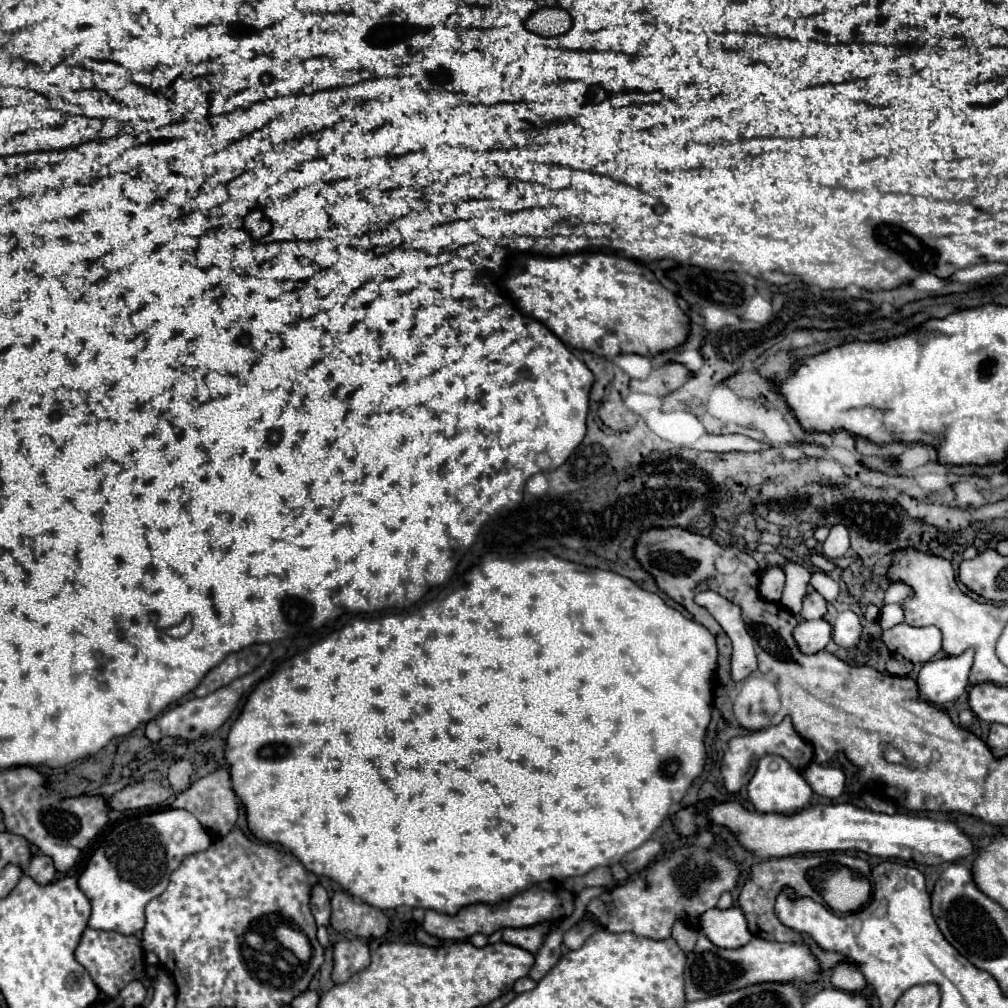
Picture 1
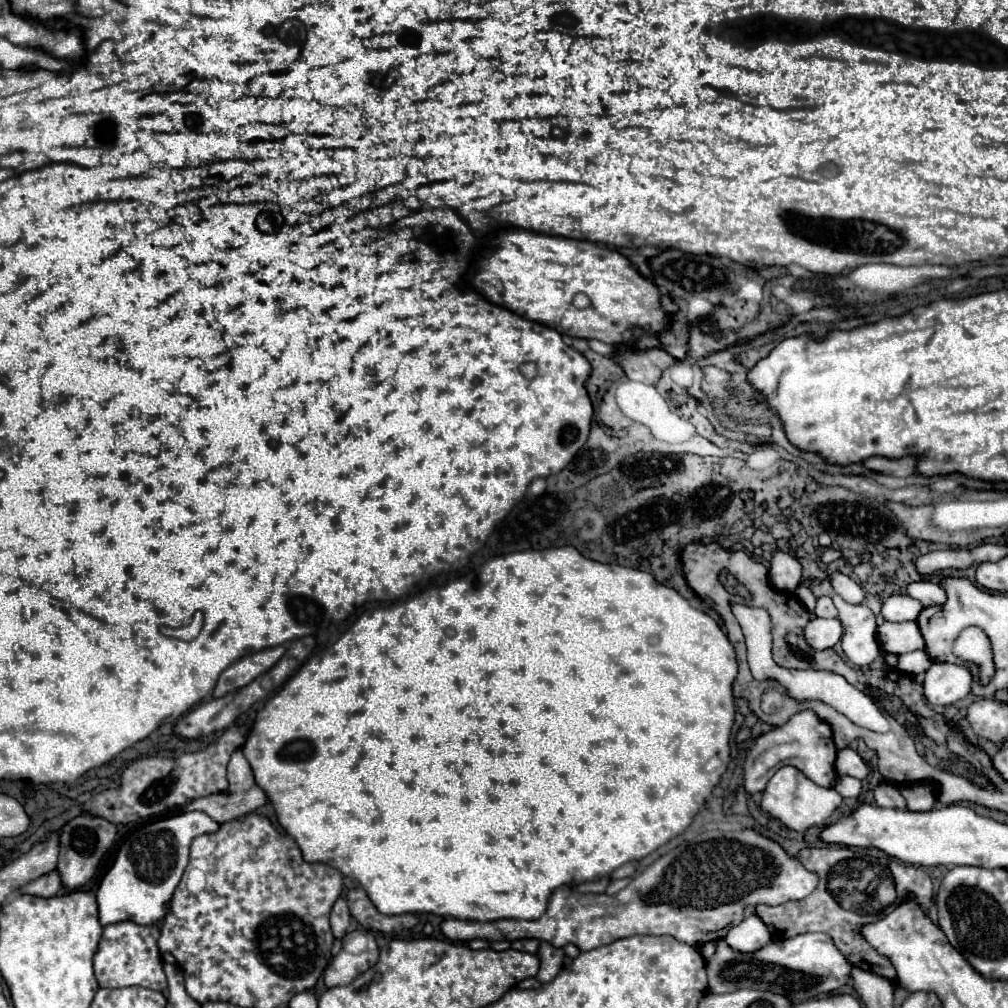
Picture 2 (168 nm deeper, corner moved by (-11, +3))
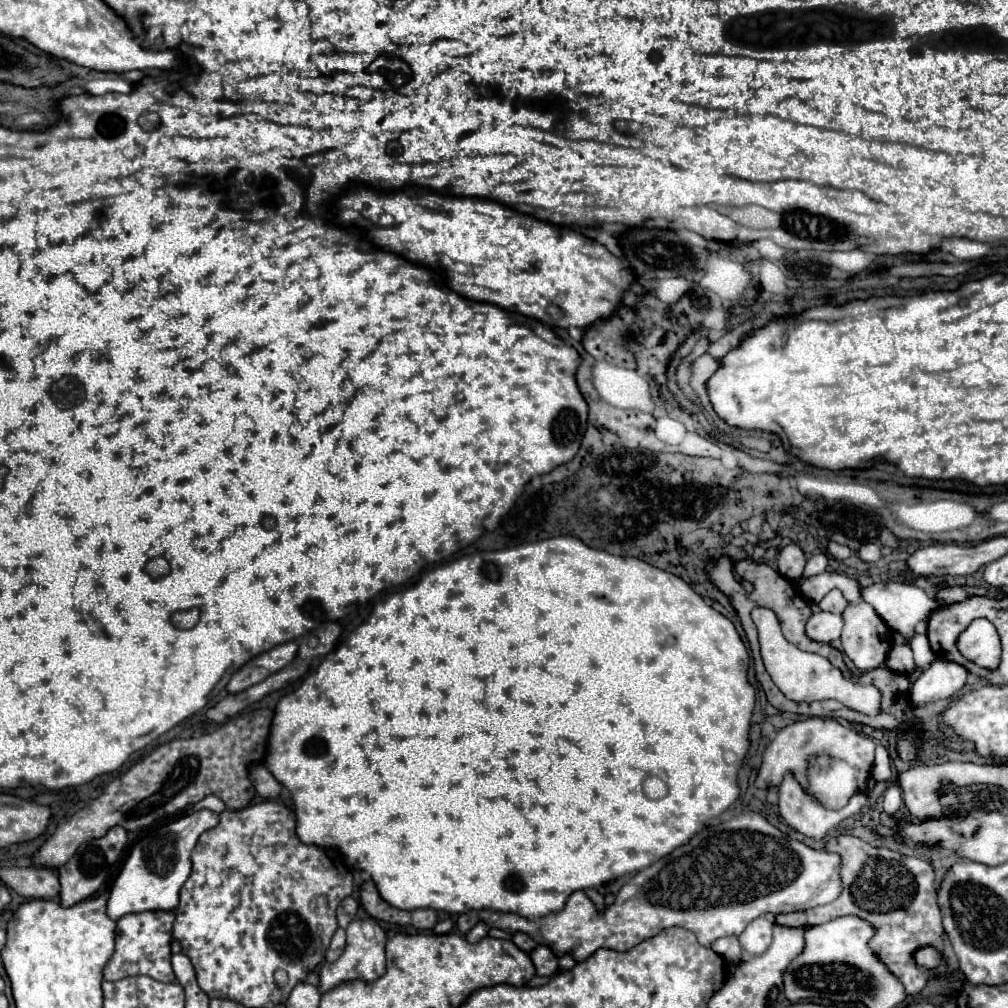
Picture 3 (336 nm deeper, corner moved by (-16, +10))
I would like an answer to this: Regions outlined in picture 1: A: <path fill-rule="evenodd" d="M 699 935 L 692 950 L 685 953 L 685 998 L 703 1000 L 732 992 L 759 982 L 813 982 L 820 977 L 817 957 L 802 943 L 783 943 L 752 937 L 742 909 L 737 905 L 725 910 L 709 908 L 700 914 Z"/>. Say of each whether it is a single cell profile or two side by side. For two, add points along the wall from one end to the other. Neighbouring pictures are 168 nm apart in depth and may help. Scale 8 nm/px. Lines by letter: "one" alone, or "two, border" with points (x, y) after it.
A: two, border (700, 934), (707, 937), (715, 945), (725, 948), (739, 947), (752, 937)

